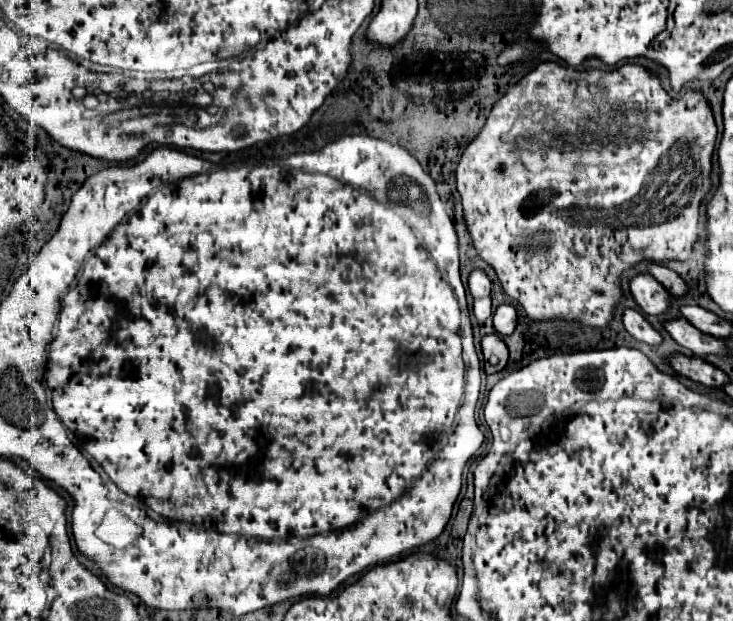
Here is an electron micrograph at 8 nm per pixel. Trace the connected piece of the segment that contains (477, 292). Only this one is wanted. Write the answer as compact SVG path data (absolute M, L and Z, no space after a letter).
M474 270L468 278L468 290L474 298L490 296L490 278L482 270Z

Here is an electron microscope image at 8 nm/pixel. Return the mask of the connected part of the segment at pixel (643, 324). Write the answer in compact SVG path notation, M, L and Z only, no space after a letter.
M628 308L626 312L624 312L624 328L630 332L630 336L634 336L636 340L640 340L640 342L646 342L646 344L650 344L650 346L658 346L658 344L662 344L662 334L640 314L640 312L636 312L636 310L632 310L632 308Z

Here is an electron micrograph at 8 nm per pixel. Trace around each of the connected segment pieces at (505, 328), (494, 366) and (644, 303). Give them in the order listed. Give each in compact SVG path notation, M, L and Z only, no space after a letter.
M500 304L494 312L494 330L500 336L510 336L516 328L516 310L510 304Z
M484 336L482 338L482 354L484 354L484 370L486 374L494 374L504 370L508 362L508 348L500 336Z
M640 274L632 280L630 290L634 294L634 300L640 304L640 308L646 314L660 316L666 314L672 304L670 304L670 292L650 274Z

